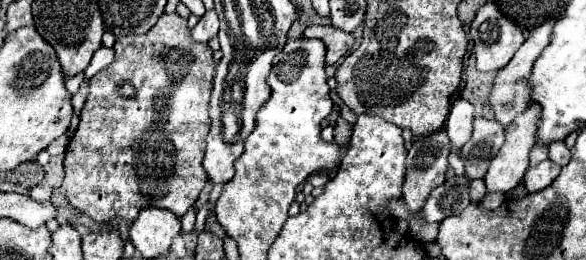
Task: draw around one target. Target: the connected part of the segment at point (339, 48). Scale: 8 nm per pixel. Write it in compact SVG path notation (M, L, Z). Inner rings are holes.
M309 25L303 31L303 35L321 39L325 43L325 47L327 47L327 63L329 65L337 63L355 43L355 37L351 33L345 33L345 31L335 29L335 27L323 27L323 25Z

